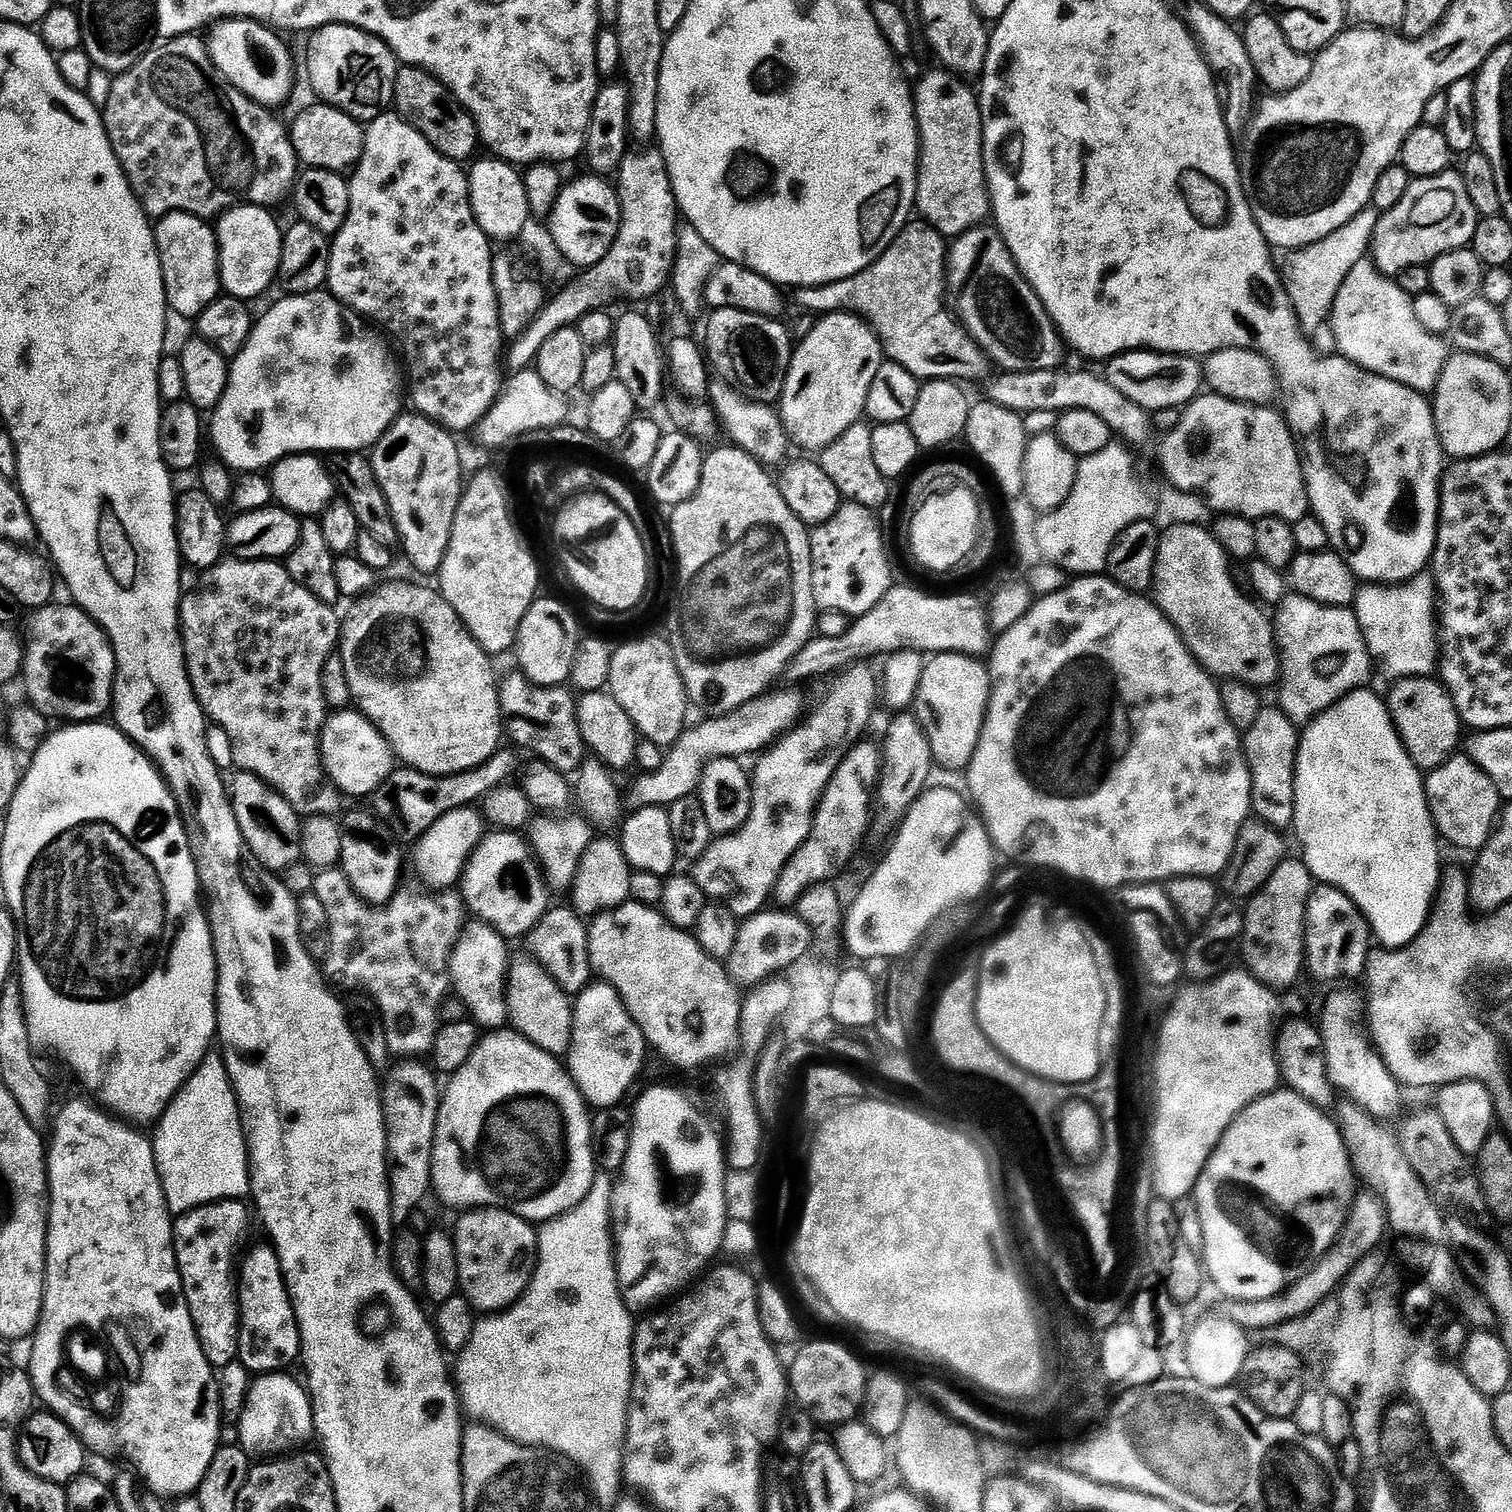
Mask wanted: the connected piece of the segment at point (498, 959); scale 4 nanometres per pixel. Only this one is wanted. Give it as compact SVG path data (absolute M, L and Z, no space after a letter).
M465 923L460 941L452 948L448 974L450 988L455 996L468 1008L473 1024L484 1030L500 1030L509 1023L508 1014L508 969L510 955L499 932L488 924Z

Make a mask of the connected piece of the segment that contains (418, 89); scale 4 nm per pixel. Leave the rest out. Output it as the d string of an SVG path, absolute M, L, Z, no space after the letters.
M401 67L396 73L394 108L400 119L417 128L426 142L438 150L438 154L457 162L471 161L477 155L475 152L480 144L480 131L476 129L474 118L454 99L452 91L432 73L422 68Z

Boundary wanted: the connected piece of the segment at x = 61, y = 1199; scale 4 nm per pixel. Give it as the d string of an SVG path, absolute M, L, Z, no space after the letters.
M72 1100L61 1112L59 1109L58 1117L54 1122L56 1130L46 1148L50 1203L48 1205L48 1269L44 1283L42 1319L47 1324L56 1324L56 1328L68 1328L68 1324L92 1324L92 1328L104 1328L104 1332L112 1336L112 1344L120 1348L120 1356L124 1356L124 1364L128 1364L127 1375L132 1376L130 1383L123 1385L124 1397L120 1400L120 1412L116 1412L114 1416L120 1424L120 1440L124 1440L124 1448L128 1448L123 1459L136 1467L132 1467L135 1475L153 1496L188 1498L199 1489L202 1478L206 1478L206 1470L210 1470L210 1462L214 1462L217 1448L221 1447L219 1432L222 1417L216 1385L218 1376L212 1363L206 1358L206 1354L202 1354L202 1346L198 1342L198 1334L194 1330L190 1310L186 1306L186 1294L182 1290L182 1278L174 1254L174 1234L172 1233L174 1213L169 1210L166 1202L166 1194L156 1165L156 1149L153 1141L149 1137L147 1140L142 1133L135 1132L132 1129L135 1127L129 1126L123 1119L101 1110L95 1103L92 1104L87 1104L84 1100Z

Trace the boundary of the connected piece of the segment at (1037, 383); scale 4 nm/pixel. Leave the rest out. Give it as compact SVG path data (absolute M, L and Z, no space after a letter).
M1063 367L1050 370L1016 370L1000 377L988 388L987 399L1010 410L1027 414L1029 412L1050 412L1063 414L1074 410L1090 410L1090 414L1098 414L1102 422L1110 426L1112 432L1120 436L1125 445L1140 444L1148 436L1150 416L1145 408L1138 406L1122 390L1114 390L1112 383L1103 375L1095 376L1092 372L1064 372Z

